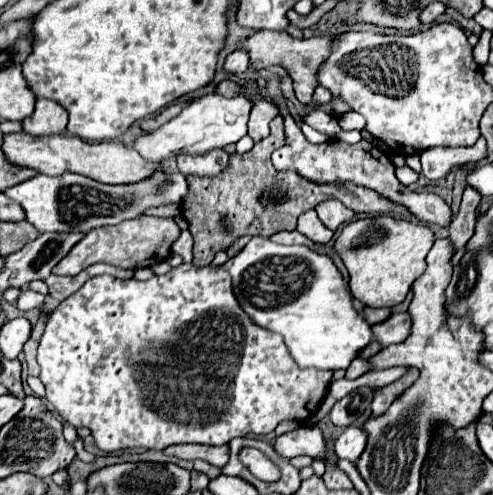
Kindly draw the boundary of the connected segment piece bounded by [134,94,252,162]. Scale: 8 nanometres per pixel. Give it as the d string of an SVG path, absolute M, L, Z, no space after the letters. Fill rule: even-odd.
M206 94L196 100L192 100L176 118L160 126L158 130L150 134L142 134L134 148L152 162L162 162L170 156L178 156L180 152L196 154L196 152L208 152L212 148L224 148L228 144L238 142L242 136L246 136L246 122L252 110L252 102L244 96L220 96L220 94Z

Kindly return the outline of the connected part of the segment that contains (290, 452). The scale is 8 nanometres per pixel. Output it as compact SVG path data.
M318 426L296 428L296 430L276 438L274 448L284 458L310 456L314 460L324 460L324 462L328 460L328 448L326 448L322 430Z

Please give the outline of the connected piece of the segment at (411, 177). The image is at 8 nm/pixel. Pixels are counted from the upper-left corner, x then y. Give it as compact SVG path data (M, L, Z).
M400 166L400 168L396 168L396 178L398 178L404 186L410 186L412 182L418 180L418 174L416 174L414 170L410 170L408 166Z

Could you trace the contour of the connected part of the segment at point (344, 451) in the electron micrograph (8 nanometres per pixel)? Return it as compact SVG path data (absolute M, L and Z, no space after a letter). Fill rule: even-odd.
M348 426L336 440L334 440L334 452L338 458L346 458L350 462L360 458L360 452L364 450L364 432L360 432L360 428Z

